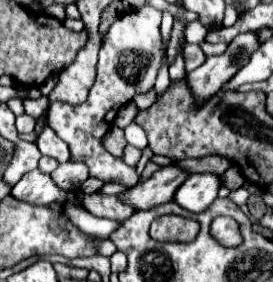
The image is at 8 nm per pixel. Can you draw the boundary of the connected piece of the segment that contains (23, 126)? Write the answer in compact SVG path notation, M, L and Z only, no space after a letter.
M18 115L16 117L18 133L30 133L30 131L34 131L34 127L36 127L36 121L30 115Z

